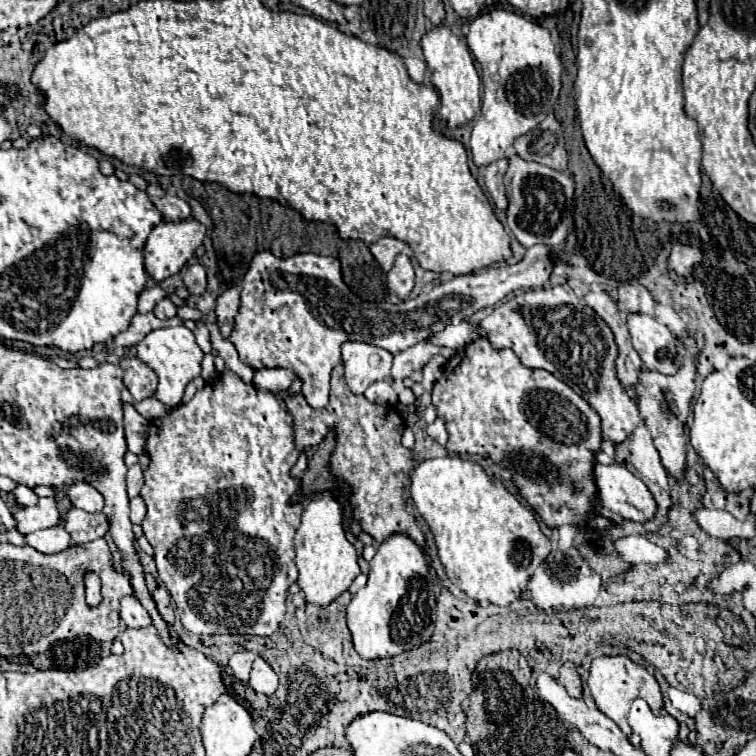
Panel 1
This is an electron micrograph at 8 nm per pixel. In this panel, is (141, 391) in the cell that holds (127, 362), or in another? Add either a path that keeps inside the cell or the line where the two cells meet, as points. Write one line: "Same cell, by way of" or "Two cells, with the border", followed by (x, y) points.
Same cell, by way of (136, 367), (142, 377)

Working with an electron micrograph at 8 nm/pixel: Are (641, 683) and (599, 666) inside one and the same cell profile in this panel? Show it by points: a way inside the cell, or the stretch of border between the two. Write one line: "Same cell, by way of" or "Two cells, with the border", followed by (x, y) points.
Same cell, by way of (628, 688), (619, 685), (615, 676)

